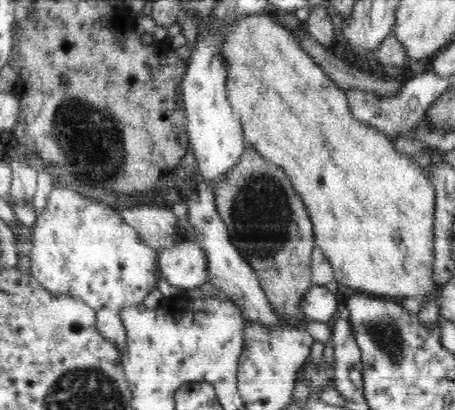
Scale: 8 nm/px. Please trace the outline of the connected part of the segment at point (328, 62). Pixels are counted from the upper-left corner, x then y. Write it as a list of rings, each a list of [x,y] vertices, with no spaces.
[[[301,22],[298,29],[292,31],[301,47],[322,67],[322,70],[341,88],[343,92],[349,88],[359,88],[373,92],[379,96],[392,96],[400,88],[399,81],[375,79],[371,74],[361,72],[347,65],[339,56],[326,50],[313,36],[306,32],[307,25]]]

